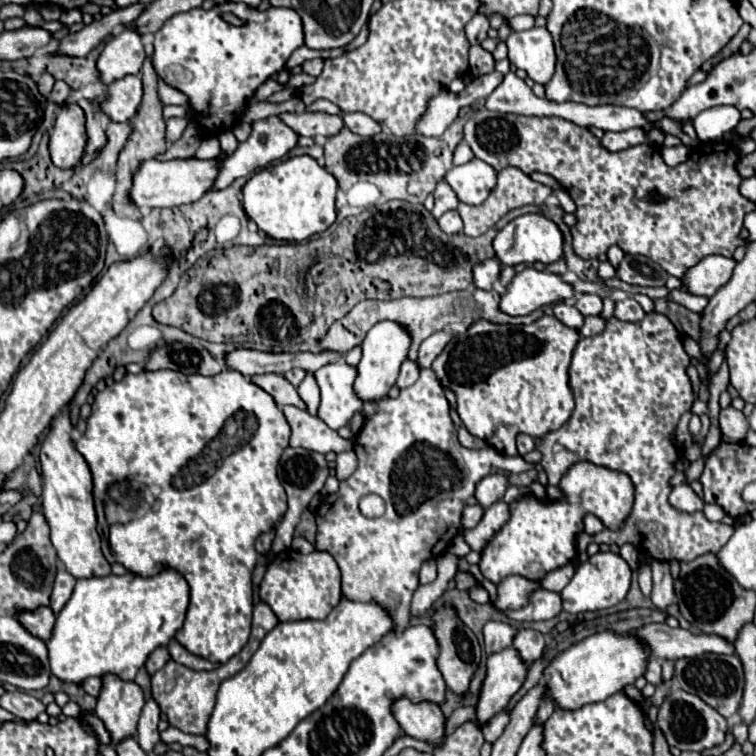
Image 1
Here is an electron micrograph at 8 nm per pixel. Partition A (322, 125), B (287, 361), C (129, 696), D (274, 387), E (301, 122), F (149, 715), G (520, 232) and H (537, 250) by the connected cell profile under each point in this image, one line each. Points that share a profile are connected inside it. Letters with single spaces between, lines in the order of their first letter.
A E
B
C
D
F
G H

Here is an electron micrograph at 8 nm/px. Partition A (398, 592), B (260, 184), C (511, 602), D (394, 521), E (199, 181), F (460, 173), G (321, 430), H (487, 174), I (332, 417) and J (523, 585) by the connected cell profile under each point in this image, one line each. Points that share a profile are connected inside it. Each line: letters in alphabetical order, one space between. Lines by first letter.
A D
B
C J
E
F H
G
I

